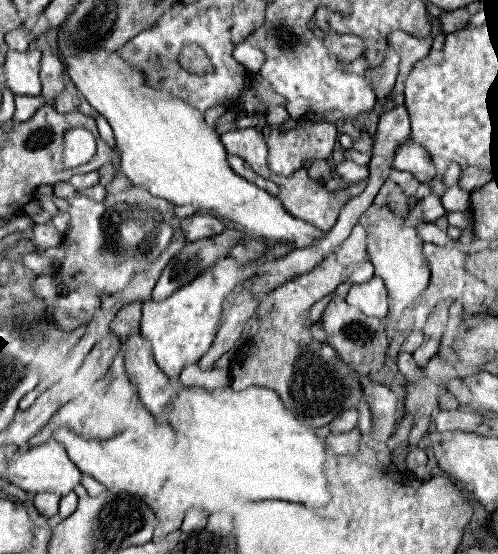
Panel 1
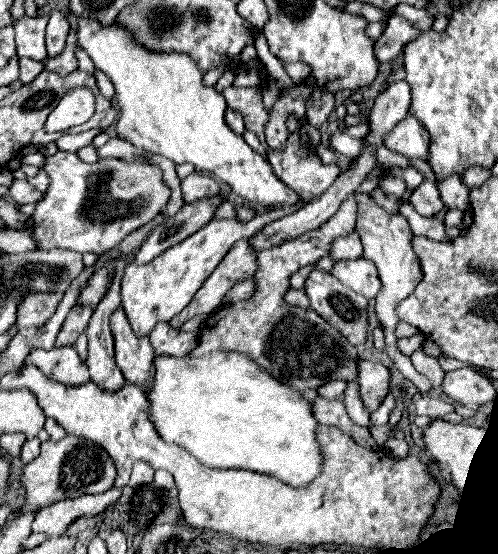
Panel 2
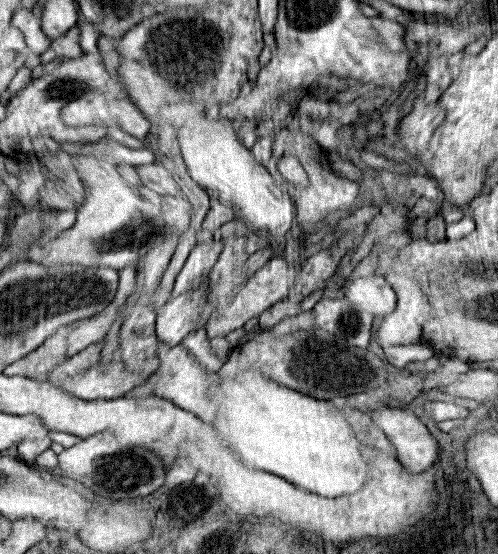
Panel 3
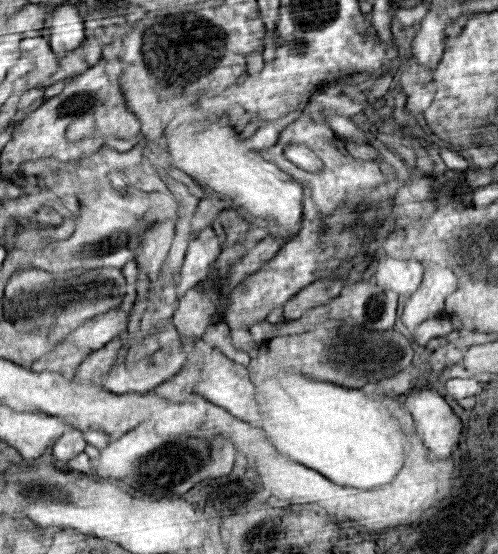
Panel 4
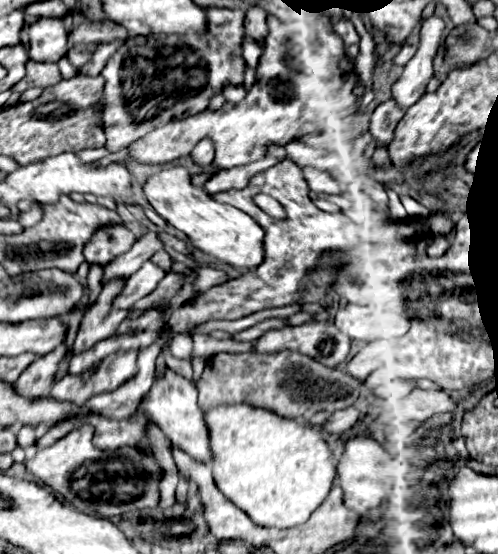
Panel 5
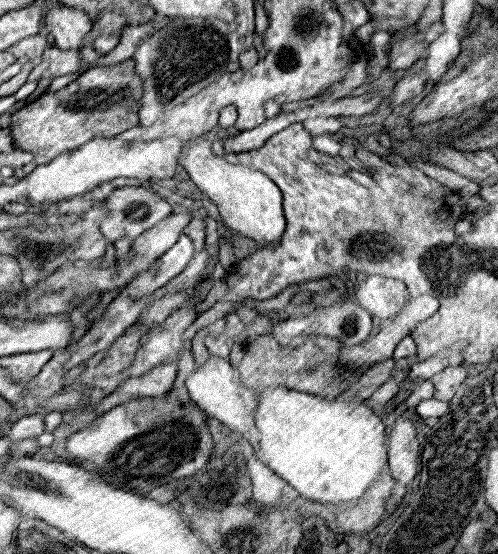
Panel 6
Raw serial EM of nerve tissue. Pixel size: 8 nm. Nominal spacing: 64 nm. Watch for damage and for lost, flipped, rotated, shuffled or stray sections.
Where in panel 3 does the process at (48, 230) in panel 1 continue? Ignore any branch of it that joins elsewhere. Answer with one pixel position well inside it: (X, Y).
(52, 195)

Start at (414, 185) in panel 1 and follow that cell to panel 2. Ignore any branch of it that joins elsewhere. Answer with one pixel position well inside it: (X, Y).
(385, 158)

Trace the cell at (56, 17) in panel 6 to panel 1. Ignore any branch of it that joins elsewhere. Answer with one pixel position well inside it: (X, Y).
(52, 75)

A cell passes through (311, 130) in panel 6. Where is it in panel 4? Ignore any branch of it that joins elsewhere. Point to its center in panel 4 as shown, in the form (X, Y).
(333, 97)

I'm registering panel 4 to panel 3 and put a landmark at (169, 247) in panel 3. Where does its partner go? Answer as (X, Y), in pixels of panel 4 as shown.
(164, 241)

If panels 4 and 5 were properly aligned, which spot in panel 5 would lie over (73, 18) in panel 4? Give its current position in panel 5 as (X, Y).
(58, 31)

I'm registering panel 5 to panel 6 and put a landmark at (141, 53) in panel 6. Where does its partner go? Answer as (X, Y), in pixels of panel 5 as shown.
(111, 71)

